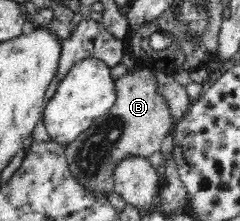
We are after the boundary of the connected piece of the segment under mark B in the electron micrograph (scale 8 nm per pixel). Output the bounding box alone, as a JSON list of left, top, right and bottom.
[65,69,176,195]

